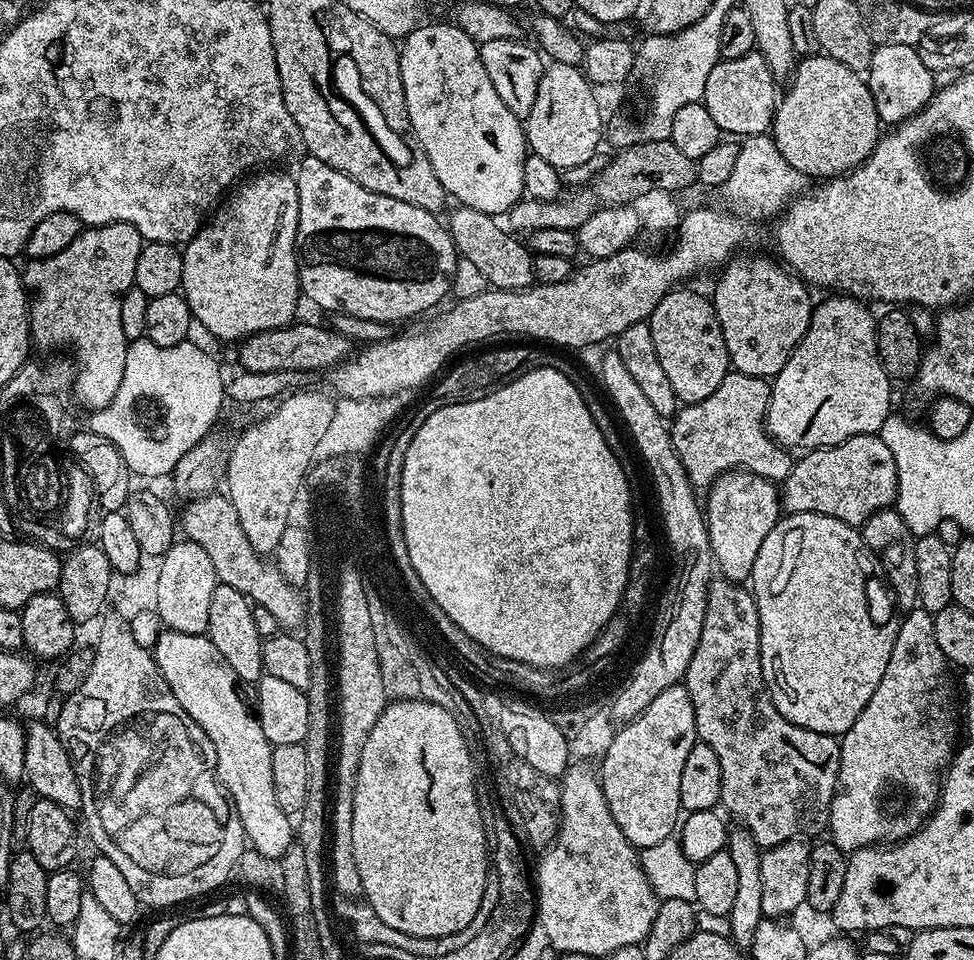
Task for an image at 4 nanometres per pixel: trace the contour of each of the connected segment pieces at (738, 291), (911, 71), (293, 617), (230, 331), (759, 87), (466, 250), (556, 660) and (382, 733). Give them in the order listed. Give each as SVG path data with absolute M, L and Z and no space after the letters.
M733 258L723 265L720 277L716 280L716 289L710 292L710 299L717 320L721 324L722 336L728 351L728 363L742 374L774 378L786 366L790 354L806 334L810 326L814 299L808 291L809 285L793 274L779 259L740 260Z
M876 45L866 79L878 118L888 126L909 120L932 100L934 73L922 62L919 51L910 45Z
M227 495L199 496L197 500L187 501L183 507L183 535L206 550L214 565L217 581L234 586L234 590L247 596L253 605L270 610L270 614L278 618L281 629L296 630L303 622L304 615L308 616L310 612L305 593L284 578L271 559L265 558L254 550L254 546L250 546L250 538L246 538L246 530L242 530L242 522L238 522L238 510L234 510Z
M264 170L256 174L261 176L248 178L253 180L245 179L215 209L204 227L198 229L196 235L183 245L179 291L190 306L192 319L202 322L217 341L239 342L245 336L286 328L297 319L296 307L302 304L300 266L296 254L298 186L289 173L287 176L280 171L284 170Z
M753 51L742 54L742 58L720 60L710 70L710 78L706 78L706 90L703 103L710 118L719 126L721 133L732 138L762 135L772 127L772 119L778 103L778 81L770 74L770 66L766 66L766 58Z
M463 206L453 209L452 213L447 213L446 227L456 244L459 259L474 262L474 266L478 266L478 271L487 278L493 289L517 292L520 288L531 288L536 280L536 271L532 265L534 256L529 245L519 244L516 241L519 239L503 223L498 222L497 217Z
M540 368L530 370L529 373L522 374L518 378L518 383L512 384L512 388L504 388L504 392L496 392L496 396L492 396L492 400L480 400L480 404L470 402L468 399L461 399L459 403L443 406L442 409L437 410L427 418L422 426L414 434L413 441L410 442L410 448L405 454L405 466L402 467L402 482L401 482L401 520L400 532L404 536L404 543L402 544L403 551L411 550L412 555L406 558L407 567L410 568L416 564L419 569L420 576L428 584L432 594L440 600L440 604L452 613L452 617L458 620L458 626L462 626L462 630L466 630L466 634L470 634L470 638L474 638L474 642L478 642L478 646L486 646L486 650L491 652L494 656L501 656L502 658L514 658L518 662L526 662L530 666L538 666L545 670L560 670L568 664L576 655L587 653L588 647L596 641L597 636L603 628L608 625L610 618L617 615L620 600L625 599L624 588L630 581L629 568L631 566L633 539L633 517L634 510L632 510L632 488L628 485L628 476L624 473L625 465L621 463L615 454L612 453L610 445L606 444L602 436L602 431L598 430L598 426L594 422L594 418L590 414L590 410L586 403L582 400L582 396L576 388L576 384L566 378L566 375L554 368Z
M422 699L397 700L385 707L378 722L374 722L374 730L370 730L366 738L366 746L362 746L356 789L353 792L352 812L354 859L361 878L362 896L378 918L394 930L401 931L403 935L436 940L439 936L462 932L466 926L470 926L470 922L474 922L481 906L482 883L490 876L490 849L487 836L480 829L480 816L476 816L476 811L480 809L476 801L478 772L474 767L471 752L467 748L467 742L464 741L464 734L465 731L458 728L457 722L454 722L454 718L442 706Z

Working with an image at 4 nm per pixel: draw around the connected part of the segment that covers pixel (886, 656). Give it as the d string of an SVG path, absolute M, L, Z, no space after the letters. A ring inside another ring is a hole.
M794 512L785 515L766 534L766 542L762 542L762 550L758 550L758 558L754 558L754 566L750 577L750 591L756 600L756 609L760 619L760 657L762 658L762 674L772 696L774 706L794 726L802 726L806 730L814 730L818 734L835 736L844 735L854 726L858 714L866 710L866 702L874 698L874 690L878 690L878 682L882 682L882 674L886 674L886 665L890 663L890 650L894 650L896 629L890 623L876 624L872 612L868 609L868 576L864 573L864 540L860 537L860 528L842 522L838 518L830 518L826 514L813 512Z

